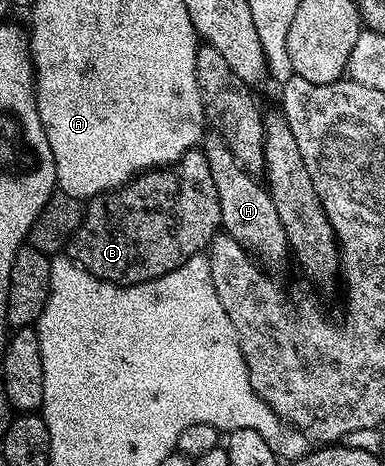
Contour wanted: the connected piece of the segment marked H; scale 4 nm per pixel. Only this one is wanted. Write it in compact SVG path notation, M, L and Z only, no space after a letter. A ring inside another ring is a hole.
M213 132L204 139L203 152L211 168L211 178L215 180L215 190L219 192L221 230L262 263L281 262L285 257L288 259L291 251L287 232L283 228L283 220L279 220L279 212L275 212L268 189L241 167L220 134Z

